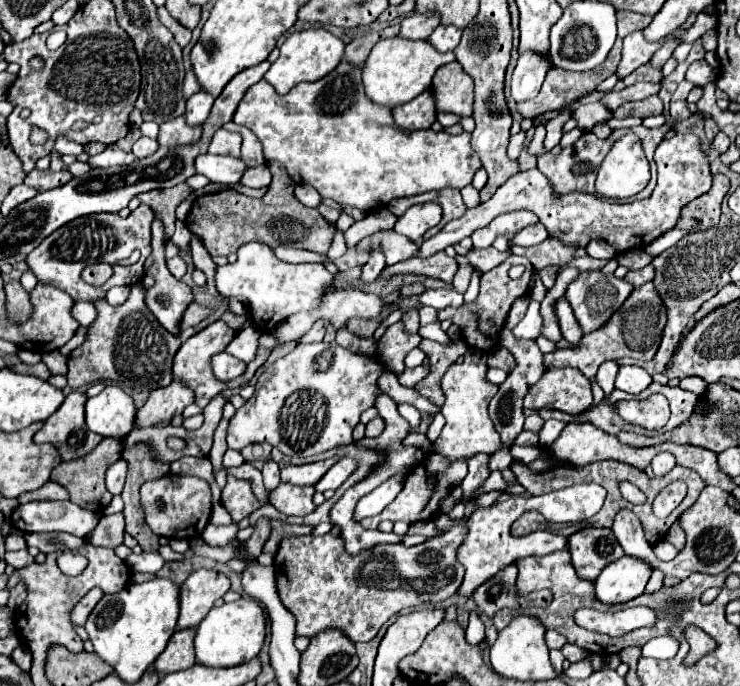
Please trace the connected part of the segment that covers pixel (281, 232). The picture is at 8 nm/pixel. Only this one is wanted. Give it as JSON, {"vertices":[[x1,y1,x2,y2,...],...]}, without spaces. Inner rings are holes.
{"vertices":[[278,172,272,178,268,192,262,198,250,198,240,194,238,190,222,190,212,194,202,194,194,200,186,224,188,230,198,236,210,256,228,256,236,252,246,242,262,242,272,248,276,246,290,246,290,248,306,248,314,252,328,252,334,226,328,224,318,210,306,208,294,198,294,182,288,174]]}

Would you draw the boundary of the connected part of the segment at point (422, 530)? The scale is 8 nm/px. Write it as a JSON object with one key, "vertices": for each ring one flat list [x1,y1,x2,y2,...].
{"vertices":[[416,522,410,526,408,534,422,534,422,536,436,536,434,522]]}

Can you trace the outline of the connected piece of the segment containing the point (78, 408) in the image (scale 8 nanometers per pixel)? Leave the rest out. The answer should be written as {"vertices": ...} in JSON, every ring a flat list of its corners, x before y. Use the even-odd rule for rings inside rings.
{"vertices":[[70,392,54,416,50,416,50,420,46,420,34,434,34,442,54,444,62,456,62,462,76,460,92,452,100,444,102,436,84,426,84,402,86,394]]}

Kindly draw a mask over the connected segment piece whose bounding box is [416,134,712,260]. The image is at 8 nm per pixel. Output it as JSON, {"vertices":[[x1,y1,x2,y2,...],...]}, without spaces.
{"vertices":[[672,134,670,138,662,140,660,146,656,148,654,161,657,164,658,176,652,196,646,200,612,202,612,204,604,198,592,194,578,194,578,192,556,198,552,194,550,182,540,174,538,168,518,172,512,178,508,178,488,202,470,208,462,218,456,218,450,224,446,224,436,236,422,240,416,256,432,256,444,250,446,246,458,244,462,238,470,236,476,228,490,224,490,220,494,220,496,216,516,210,534,212,540,218,540,222,546,226,550,236,560,238,564,244,576,244,580,248,586,248,586,252,594,258,610,260,618,252,630,248,644,248,664,232,672,230,680,218,682,206,702,196,712,186,710,164,704,152,700,150,698,138,694,134]]}

